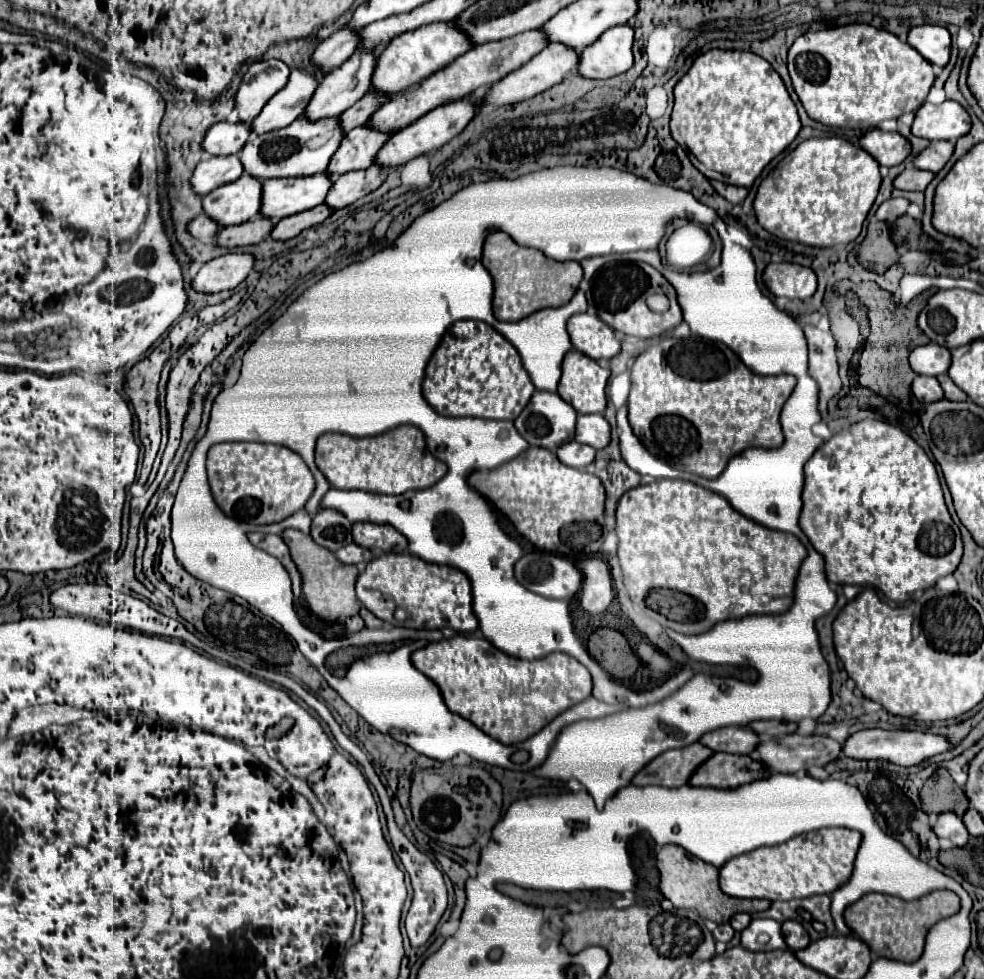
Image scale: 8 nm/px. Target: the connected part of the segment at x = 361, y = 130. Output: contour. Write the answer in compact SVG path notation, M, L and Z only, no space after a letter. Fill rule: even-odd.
M359 125L351 129L345 135L345 141L341 141L341 149L333 155L333 161L329 163L329 173L341 175L345 171L355 171L355 169L367 169L373 165L379 149L389 141L387 131L379 131L375 127Z

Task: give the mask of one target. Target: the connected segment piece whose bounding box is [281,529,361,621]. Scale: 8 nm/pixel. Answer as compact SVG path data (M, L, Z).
M287 529L281 537L287 541L291 549L291 557L303 575L303 593L307 597L311 611L325 621L337 621L343 617L357 615L357 611L361 609L361 603L355 597L355 581L359 569L355 565L341 563L329 549L317 545L311 535L305 535L297 529Z

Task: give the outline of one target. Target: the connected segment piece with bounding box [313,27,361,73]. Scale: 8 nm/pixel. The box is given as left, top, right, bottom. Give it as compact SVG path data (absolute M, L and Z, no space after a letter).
M351 27L339 29L329 39L319 43L319 47L313 53L313 65L317 65L323 73L337 69L347 57L353 55L359 41L361 41L359 31L355 31Z

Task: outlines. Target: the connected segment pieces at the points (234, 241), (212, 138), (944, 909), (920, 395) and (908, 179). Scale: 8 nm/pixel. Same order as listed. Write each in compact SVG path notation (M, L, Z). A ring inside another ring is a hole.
M259 215L253 221L245 221L239 225L223 227L217 235L217 243L225 247L241 247L241 245L255 245L269 237L273 231L273 221L265 215Z
M237 121L237 123L215 123L203 141L203 149L209 155L235 155L243 149L247 139L251 137L251 125Z
M933 891L917 901L903 901L883 893L867 893L845 909L845 923L869 945L873 955L913 963L921 957L927 931L941 919L959 913L961 903L953 891Z
M919 375L919 377L915 377L911 389L913 389L913 395L923 403L933 403L933 401L943 399L943 389L935 377Z
M905 169L897 179L895 179L895 187L903 189L903 191L925 191L927 185L933 181L933 173L929 171L921 171L921 169Z

